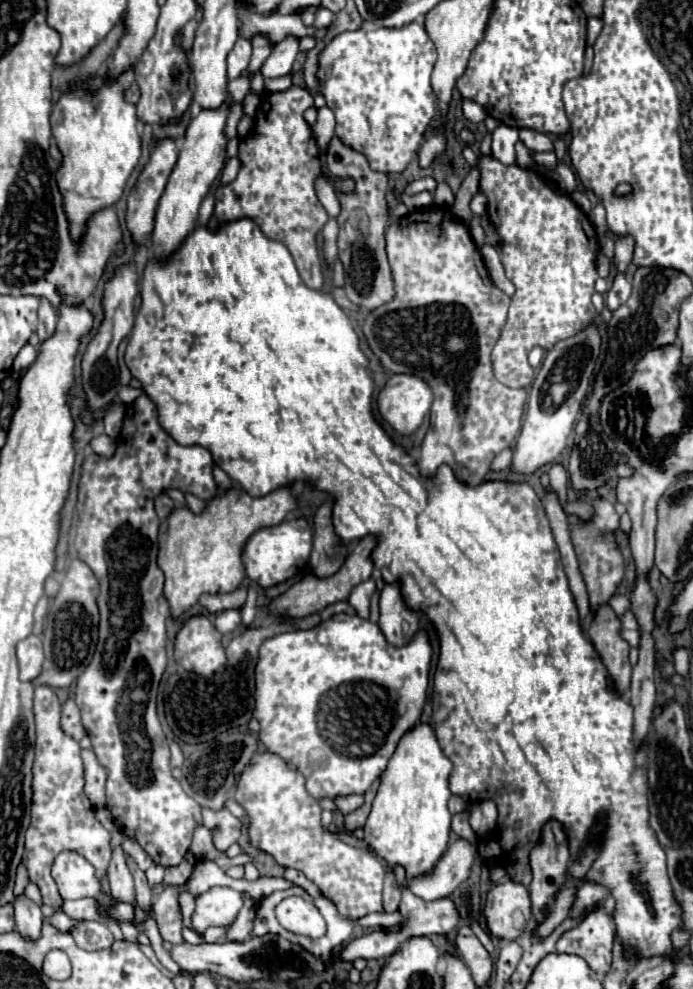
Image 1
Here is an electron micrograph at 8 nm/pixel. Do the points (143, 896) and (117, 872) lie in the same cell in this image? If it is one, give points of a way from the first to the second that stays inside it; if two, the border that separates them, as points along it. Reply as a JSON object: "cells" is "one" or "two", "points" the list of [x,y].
{"cells":"two","points":[[127,856],[126,863],[135,883],[135,896],[137,904],[145,912],[147,912]]}

